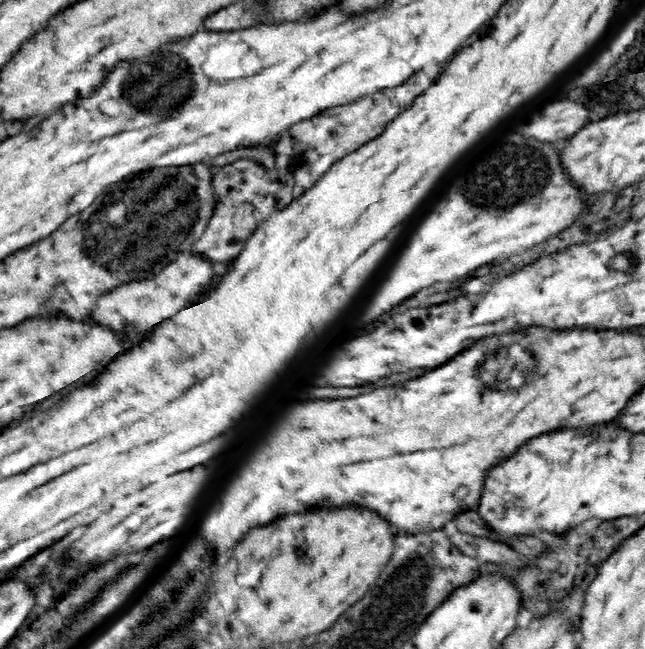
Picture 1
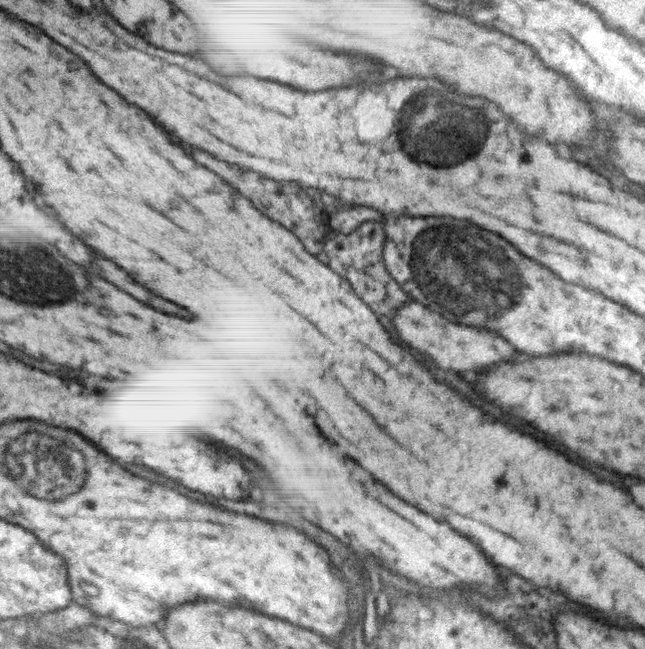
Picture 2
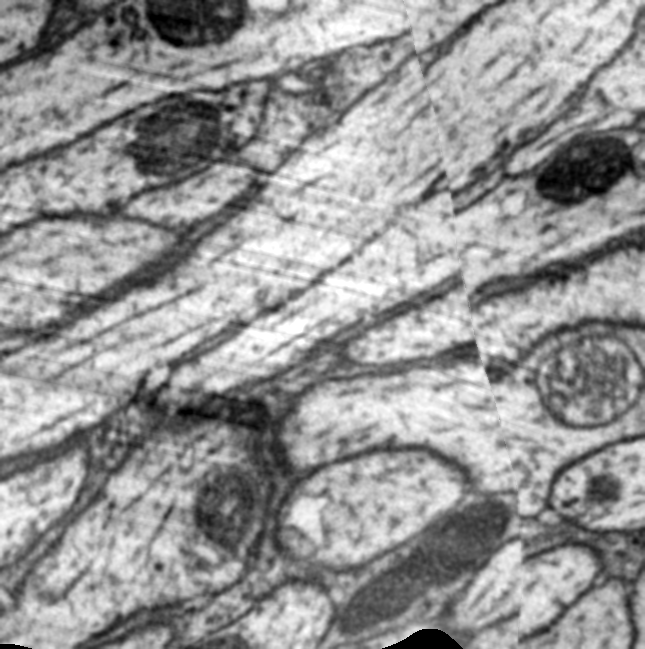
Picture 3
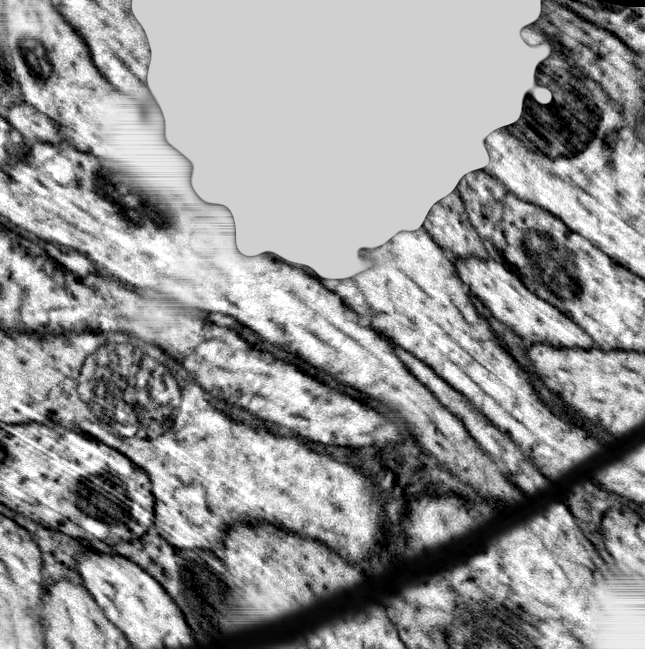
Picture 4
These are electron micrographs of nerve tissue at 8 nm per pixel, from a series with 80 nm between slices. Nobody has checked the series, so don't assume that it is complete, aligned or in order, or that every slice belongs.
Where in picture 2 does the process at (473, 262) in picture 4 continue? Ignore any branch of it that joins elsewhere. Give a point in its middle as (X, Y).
(466, 349)

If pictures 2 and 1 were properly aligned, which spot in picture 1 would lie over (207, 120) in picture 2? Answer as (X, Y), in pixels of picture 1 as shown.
(401, 48)

